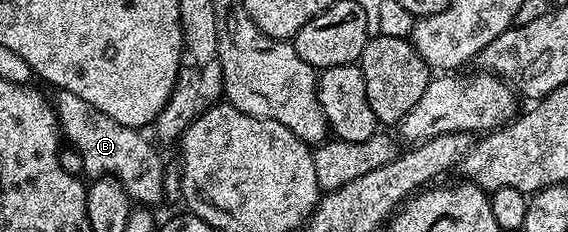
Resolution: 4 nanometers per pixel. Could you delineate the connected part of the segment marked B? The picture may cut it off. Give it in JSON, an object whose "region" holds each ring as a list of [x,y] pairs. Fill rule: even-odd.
{"region":[[[57,91],[55,110],[59,130],[64,142],[77,150],[81,158],[81,167],[89,177],[112,175],[127,189],[129,198],[137,205],[153,205],[166,198],[163,177],[166,160],[148,143],[141,139],[142,132],[136,127],[119,125],[119,121],[111,121],[107,113],[99,113],[95,105],[75,97],[75,93]],[[57,97],[57,99],[56,99]]]}

